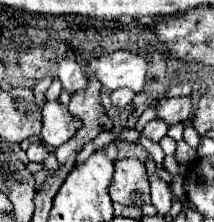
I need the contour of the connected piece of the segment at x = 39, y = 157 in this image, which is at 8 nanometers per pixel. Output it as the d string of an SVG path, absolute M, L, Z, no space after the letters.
M31 144L29 150L27 150L27 158L31 162L43 162L47 158L47 154L49 152L47 152L47 148L43 144Z

